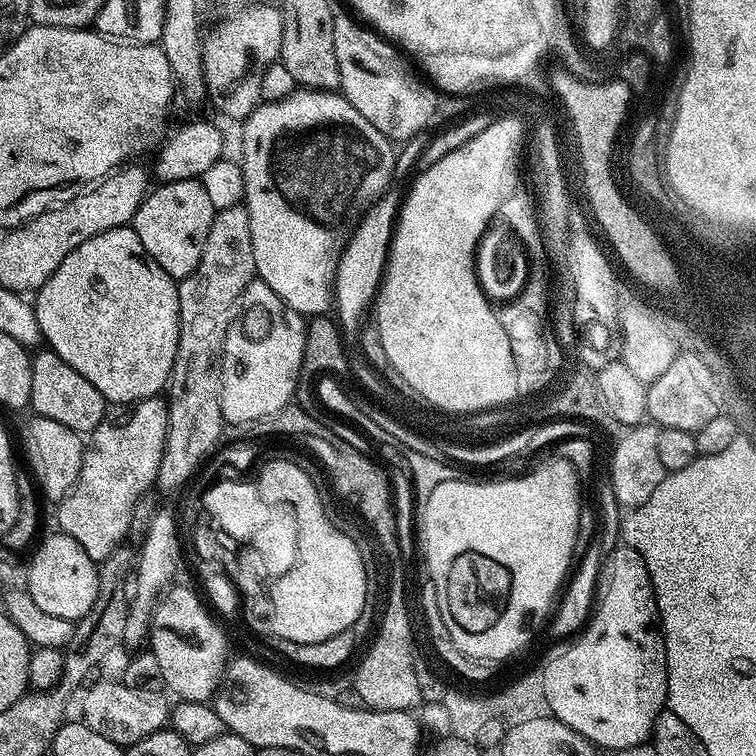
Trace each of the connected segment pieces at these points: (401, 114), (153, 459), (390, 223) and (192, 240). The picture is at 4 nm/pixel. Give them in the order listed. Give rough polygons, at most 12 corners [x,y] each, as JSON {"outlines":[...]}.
{"outlines":[[[334,15],[339,91],[386,139],[411,141],[437,89],[393,41]],[[163,399],[105,418],[56,520],[94,561],[125,543],[156,484]],[[401,193],[368,209],[334,285],[345,339],[360,332],[387,267]],[[199,179],[153,187],[132,215],[172,279],[197,268],[217,210]]]}

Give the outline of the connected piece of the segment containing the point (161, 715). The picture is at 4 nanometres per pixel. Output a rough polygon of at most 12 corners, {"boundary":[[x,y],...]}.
{"boundary":[[103,678],[83,723],[123,748],[171,719],[163,693]]}

